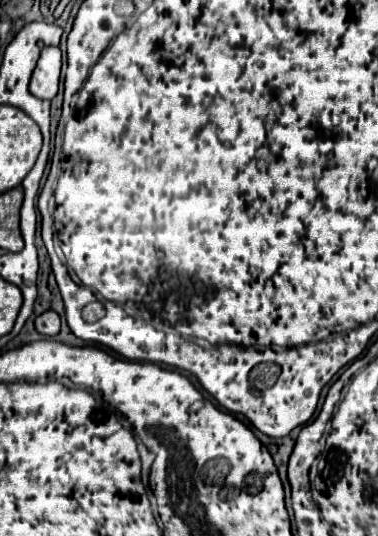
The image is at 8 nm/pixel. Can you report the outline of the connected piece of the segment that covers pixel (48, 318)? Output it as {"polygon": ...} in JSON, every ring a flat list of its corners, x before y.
{"polygon":[[43,312,35,320,35,330,43,336,55,336,59,334,59,316,55,312]]}

